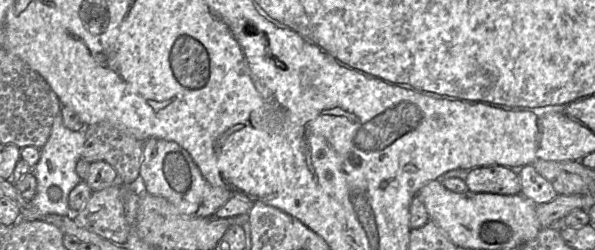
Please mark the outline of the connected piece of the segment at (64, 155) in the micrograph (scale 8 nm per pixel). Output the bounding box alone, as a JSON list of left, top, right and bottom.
[20,112,85,221]

